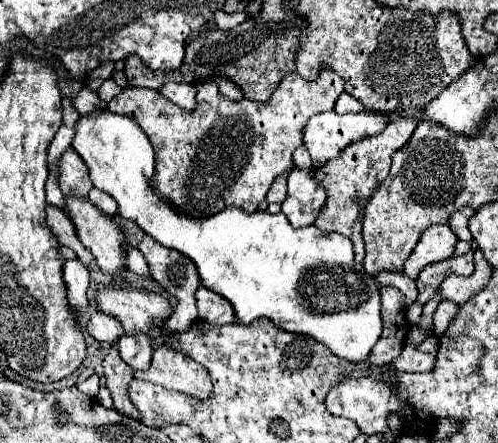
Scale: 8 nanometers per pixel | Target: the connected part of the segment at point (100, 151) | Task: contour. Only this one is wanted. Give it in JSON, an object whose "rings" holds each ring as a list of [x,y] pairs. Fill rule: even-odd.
{"rings":[[[96,109],[90,115],[84,115],[76,121],[76,135],[72,149],[86,161],[90,169],[90,179],[94,187],[112,195],[118,203],[118,215],[134,221],[144,233],[160,241],[164,247],[172,247],[188,255],[198,267],[202,285],[226,297],[238,317],[238,323],[252,323],[254,319],[268,317],[280,329],[310,335],[316,341],[324,343],[336,357],[350,363],[366,361],[370,349],[376,345],[382,333],[382,311],[380,311],[380,291],[362,265],[354,261],[352,243],[338,233],[322,233],[314,225],[294,229],[284,213],[270,215],[266,211],[256,211],[252,215],[242,209],[228,207],[206,221],[194,221],[170,209],[170,203],[164,201],[150,187],[150,177],[154,173],[154,151],[146,133],[124,115],[116,115],[108,109]],[[316,273],[316,287],[306,285],[304,279],[312,279]]]}

